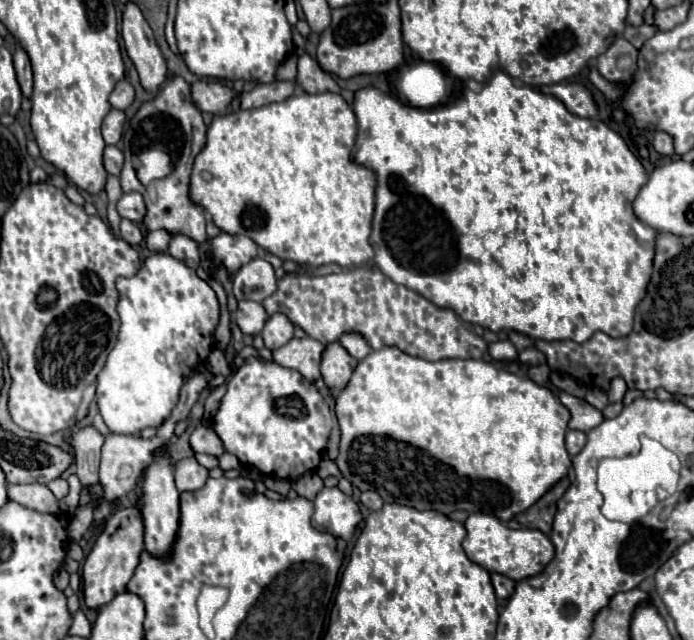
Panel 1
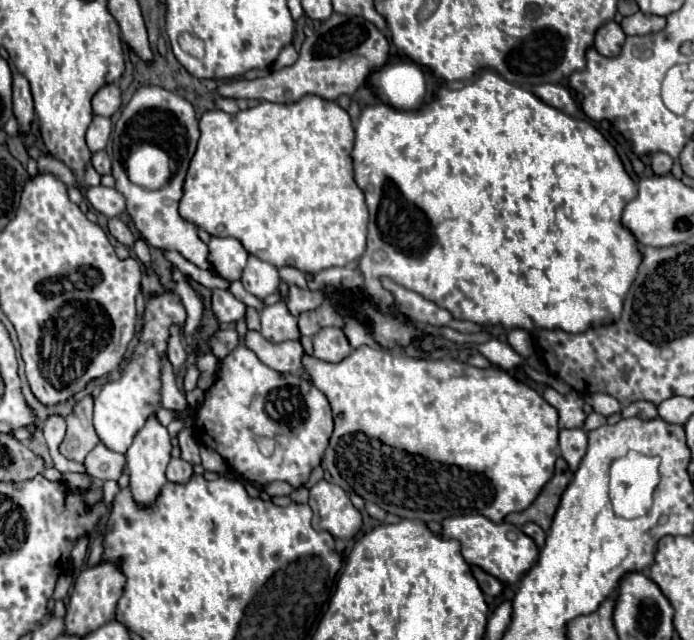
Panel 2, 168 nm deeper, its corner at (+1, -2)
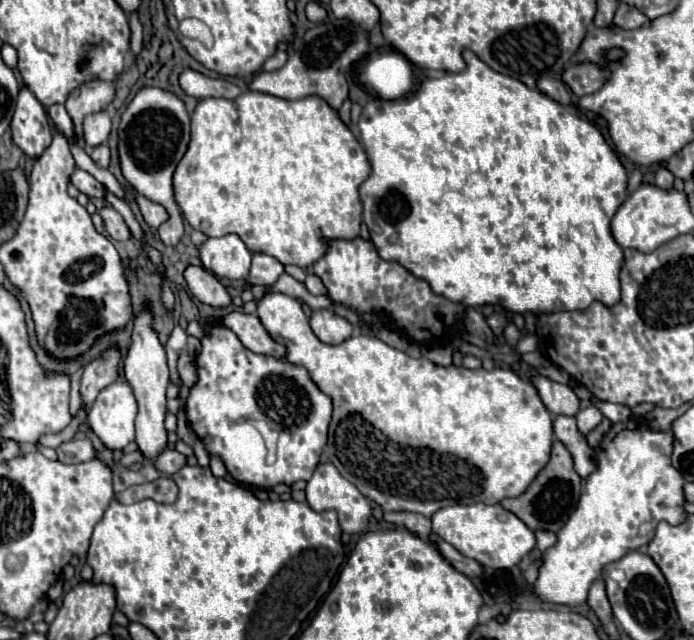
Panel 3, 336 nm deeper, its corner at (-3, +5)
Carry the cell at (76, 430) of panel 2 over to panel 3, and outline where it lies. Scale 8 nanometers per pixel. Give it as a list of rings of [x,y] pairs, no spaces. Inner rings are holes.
[[[110,346],[106,352],[100,354],[100,358],[92,360],[84,368],[82,382],[80,382],[80,394],[84,398],[86,410],[90,410],[92,402],[96,400],[102,388],[118,380],[118,364],[120,364],[120,350],[116,346]]]

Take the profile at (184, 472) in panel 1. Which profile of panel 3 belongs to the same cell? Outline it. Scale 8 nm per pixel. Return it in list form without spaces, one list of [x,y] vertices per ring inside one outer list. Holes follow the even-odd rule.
[[[162,450],[154,460],[152,460],[152,464],[158,468],[158,472],[162,472],[162,474],[174,474],[174,472],[178,472],[184,464],[186,464],[186,458],[180,454],[180,452],[176,452],[176,450]]]

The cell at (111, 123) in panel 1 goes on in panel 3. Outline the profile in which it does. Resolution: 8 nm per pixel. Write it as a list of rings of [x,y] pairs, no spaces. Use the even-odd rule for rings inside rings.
[[[94,112],[90,116],[84,116],[82,136],[84,136],[86,148],[104,144],[108,140],[108,134],[110,134],[110,116],[106,112]]]

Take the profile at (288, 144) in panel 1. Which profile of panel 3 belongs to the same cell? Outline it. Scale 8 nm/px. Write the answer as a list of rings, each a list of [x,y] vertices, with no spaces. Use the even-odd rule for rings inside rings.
[[[242,92],[234,100],[198,100],[190,126],[190,144],[174,170],[174,200],[184,220],[206,236],[238,234],[250,252],[270,254],[286,264],[310,268],[330,240],[352,240],[360,234],[362,202],[358,188],[370,174],[370,162],[342,124],[338,112],[322,98],[284,100],[264,92]]]

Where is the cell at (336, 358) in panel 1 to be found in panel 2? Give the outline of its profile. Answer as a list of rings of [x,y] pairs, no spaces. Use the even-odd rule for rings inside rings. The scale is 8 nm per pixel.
[[[326,327],[320,329],[314,335],[314,357],[328,361],[328,363],[340,363],[350,355],[352,347],[338,327]]]

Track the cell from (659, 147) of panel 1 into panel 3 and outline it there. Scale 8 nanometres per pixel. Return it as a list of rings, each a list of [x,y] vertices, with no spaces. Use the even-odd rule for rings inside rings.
[[[660,164],[658,172],[656,172],[656,184],[658,184],[658,188],[672,188],[672,182],[674,182],[674,176],[664,168],[664,164]]]

